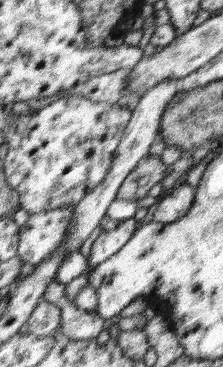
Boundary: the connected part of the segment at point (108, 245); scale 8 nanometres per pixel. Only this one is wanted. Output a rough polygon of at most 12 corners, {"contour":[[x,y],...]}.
{"contour":[[135,218],[114,220],[95,234],[88,263],[95,267],[135,233]]}

